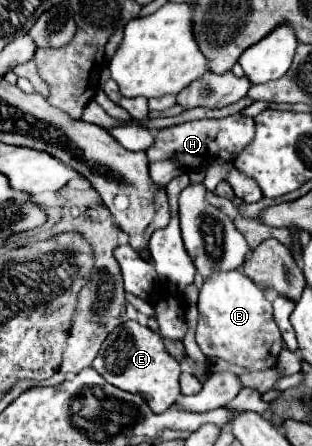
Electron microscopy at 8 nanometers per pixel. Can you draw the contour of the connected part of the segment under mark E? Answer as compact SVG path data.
M127 321L119 325L115 331L111 331L111 335L107 335L99 355L93 361L93 367L111 385L129 393L143 395L155 413L163 413L165 409L169 409L181 395L179 361L171 353L167 353L163 337L159 333L139 325L137 321Z

